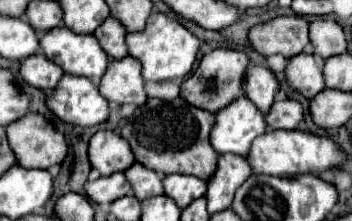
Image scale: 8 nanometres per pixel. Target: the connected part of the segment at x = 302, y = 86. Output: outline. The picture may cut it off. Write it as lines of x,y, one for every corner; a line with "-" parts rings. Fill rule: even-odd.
298,54
288,60
286,82
304,98
314,98
324,88
322,62
312,54

